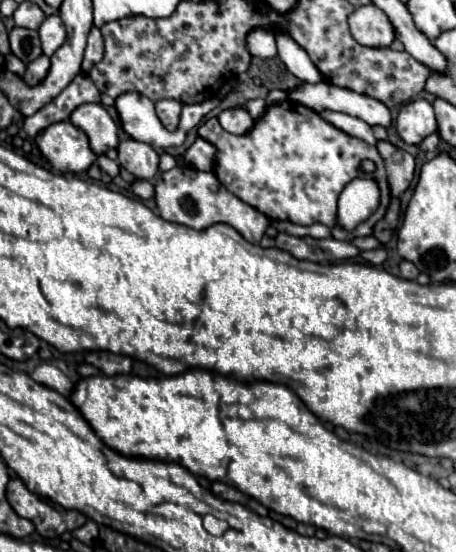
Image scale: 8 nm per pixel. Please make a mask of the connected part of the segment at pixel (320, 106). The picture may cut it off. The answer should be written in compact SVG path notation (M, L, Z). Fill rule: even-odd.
M326 81L320 83L300 83L296 89L288 91L288 99L292 101L300 101L302 105L314 109L314 111L340 111L346 115L356 115L358 119L364 119L368 125L382 125L388 127L390 125L390 111L388 107L384 107L384 103L368 97L368 95L360 95L354 93L350 89L344 87L336 87L330 85Z

